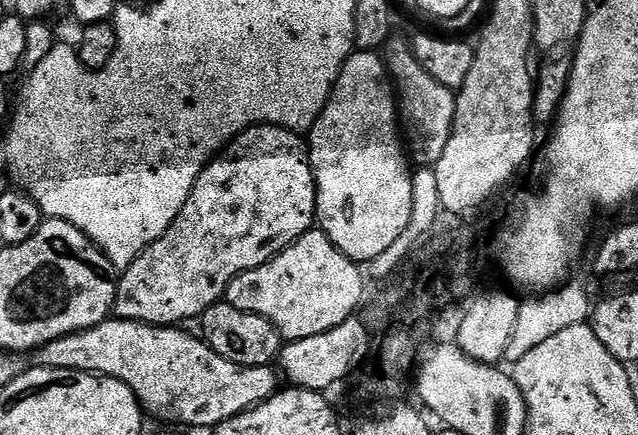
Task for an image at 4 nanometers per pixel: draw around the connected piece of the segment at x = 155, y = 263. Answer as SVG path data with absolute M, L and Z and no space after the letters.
M256 124L255 127L249 128L246 132L236 136L208 164L207 169L199 175L193 190L189 194L189 198L185 202L185 206L181 210L181 214L173 222L173 226L169 226L166 234L157 242L149 245L142 256L138 256L128 268L122 269L121 275L117 280L119 289L115 295L114 315L121 320L132 320L142 324L158 324L160 326L175 326L183 322L179 320L191 320L194 316L195 319L202 317L203 312L209 310L209 306L220 303L226 297L227 288L237 277L249 270L253 270L257 266L265 266L265 262L269 262L274 256L284 252L290 244L295 244L306 232L312 231L316 224L315 172L311 169L311 154L308 141L300 133L291 132L288 128L279 128L275 124Z

